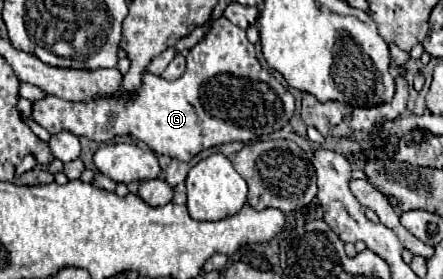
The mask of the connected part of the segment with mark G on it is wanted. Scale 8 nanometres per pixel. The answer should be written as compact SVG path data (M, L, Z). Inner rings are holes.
M225 17L211 23L205 39L193 47L193 53L185 55L185 61L187 69L177 81L145 73L141 91L131 99L117 95L71 103L47 95L33 103L33 121L49 133L69 131L97 143L107 143L115 135L131 135L157 155L163 153L179 161L189 161L203 149L221 143L249 143L261 135L269 135L287 125L295 115L295 97L261 67L245 31Z

